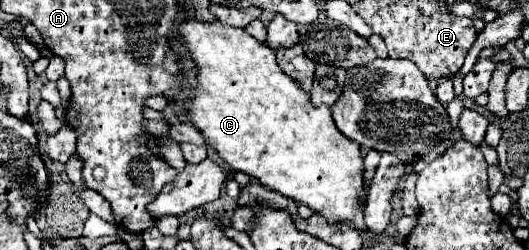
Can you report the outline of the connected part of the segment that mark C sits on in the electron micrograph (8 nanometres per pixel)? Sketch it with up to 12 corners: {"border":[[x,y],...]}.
{"border":[[180,25],[234,171],[362,227],[362,153],[266,43]]}

